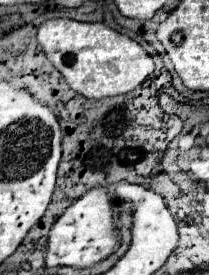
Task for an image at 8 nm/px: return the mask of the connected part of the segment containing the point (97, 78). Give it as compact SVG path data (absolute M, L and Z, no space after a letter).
M67 18L47 20L37 32L37 42L67 84L77 94L93 100L127 94L143 84L155 70L153 58L135 40L105 24L75 22Z

